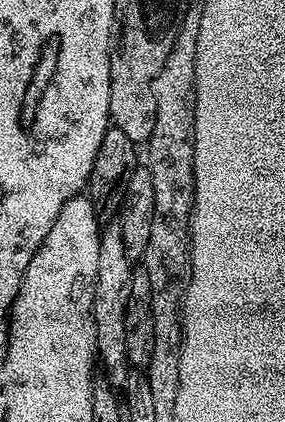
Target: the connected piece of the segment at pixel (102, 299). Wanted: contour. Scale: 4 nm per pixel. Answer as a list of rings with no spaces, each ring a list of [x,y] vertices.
[[[102,239],[99,246],[99,270],[95,278],[95,298],[93,299],[93,321],[97,331],[96,359],[105,367],[104,375],[114,386],[124,385],[127,375],[127,322],[125,311],[131,298],[131,282],[133,281],[134,261],[120,242]]]

